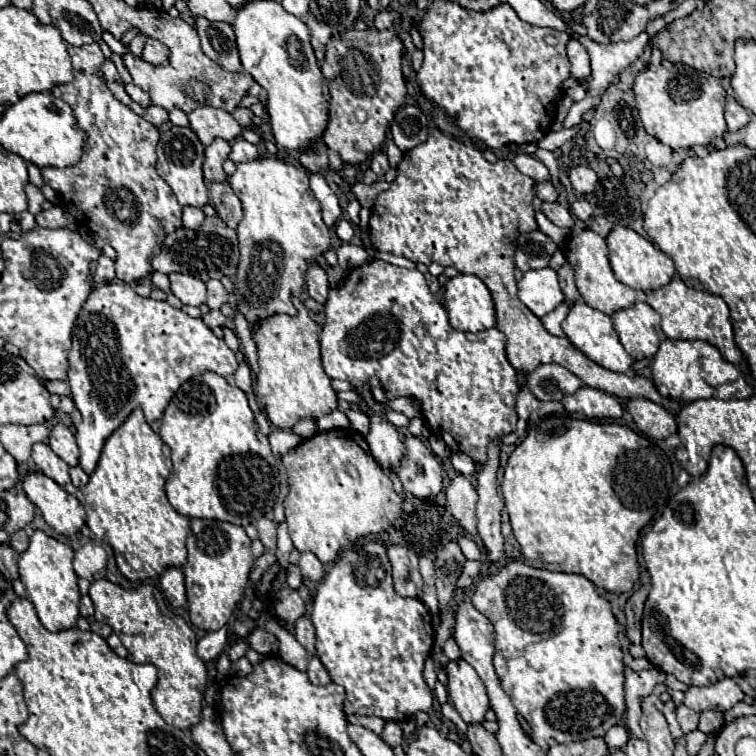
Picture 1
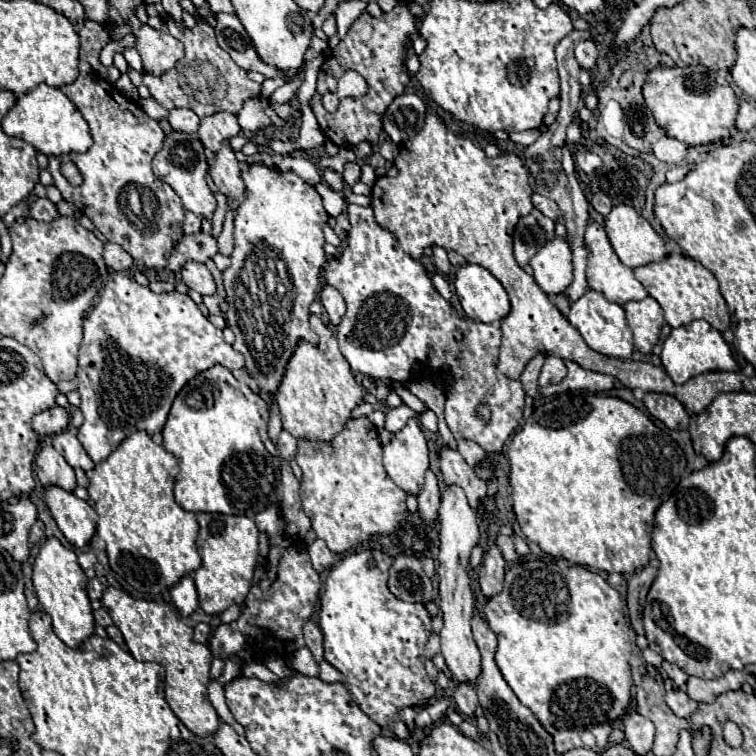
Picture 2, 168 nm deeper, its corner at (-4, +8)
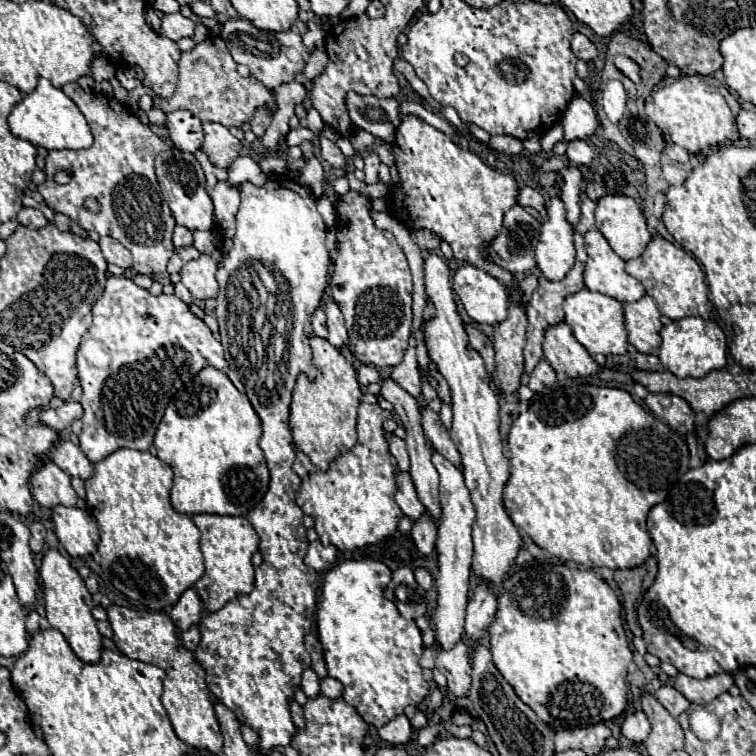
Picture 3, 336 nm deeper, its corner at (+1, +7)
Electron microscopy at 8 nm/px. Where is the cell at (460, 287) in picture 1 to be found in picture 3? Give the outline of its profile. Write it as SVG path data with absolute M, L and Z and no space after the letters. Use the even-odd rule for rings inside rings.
M464 264L452 278L452 288L464 304L468 316L478 324L498 324L508 316L506 286L488 272Z

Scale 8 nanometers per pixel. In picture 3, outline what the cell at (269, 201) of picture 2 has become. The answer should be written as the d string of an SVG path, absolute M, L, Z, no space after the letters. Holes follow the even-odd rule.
M268 180L266 186L254 186L250 182L242 184L240 196L242 202L236 214L234 246L222 260L216 274L220 290L216 296L214 314L220 324L224 358L228 362L226 374L232 380L232 384L242 394L248 396L264 430L260 438L260 448L266 456L266 464L270 470L270 486L262 502L254 506L246 516L260 536L263 563L255 569L254 590L250 594L236 596L222 610L208 612L202 618L200 622L202 640L194 652L194 658L206 672L206 684L210 692L226 708L230 708L238 716L238 720L242 720L258 734L258 752L270 754L274 746L290 746L296 734L296 726L290 716L290 702L294 700L294 692L300 686L302 672L310 668L310 656L304 648L304 636L310 632L314 622L318 572L304 564L308 538L306 528L302 524L304 512L296 504L296 492L300 490L302 478L292 470L296 446L288 426L288 412L296 378L300 374L306 374L308 380L314 382L318 372L308 344L308 338L312 336L310 318L322 302L328 276L332 270L332 260L324 244L326 226L316 210L315 198L302 198L298 192L282 188L276 180ZM252 262L254 272L246 272L246 266ZM260 282L264 288L256 286ZM230 294L252 294L252 298L230 298ZM268 294L278 294L278 298L270 298ZM256 338L260 342L256 342Z

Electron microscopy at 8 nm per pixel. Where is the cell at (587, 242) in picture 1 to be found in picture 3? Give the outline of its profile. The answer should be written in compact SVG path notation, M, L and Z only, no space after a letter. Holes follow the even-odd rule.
M588 230L584 242L588 252L584 282L588 290L612 296L618 302L634 302L644 296L644 286L624 270L624 260L598 230Z

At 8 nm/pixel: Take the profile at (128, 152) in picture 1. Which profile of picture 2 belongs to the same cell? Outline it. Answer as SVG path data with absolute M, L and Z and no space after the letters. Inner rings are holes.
M83 51L79 53L77 81L63 85L61 91L77 105L89 123L93 145L83 155L69 153L49 157L47 171L53 175L55 187L65 201L73 203L93 221L107 241L119 243L133 257L139 271L165 269L175 241L183 235L183 205L179 195L151 169L151 161L165 139L159 121L147 117L137 103L129 101L111 83L101 79L87 63ZM65 161L75 163L81 171L83 183L79 187L71 185L61 173L61 163Z

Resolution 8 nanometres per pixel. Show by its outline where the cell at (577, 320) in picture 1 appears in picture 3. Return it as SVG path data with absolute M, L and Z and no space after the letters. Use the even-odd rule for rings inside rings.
M582 288L580 292L574 292L564 300L564 312L566 312L566 322L570 322L570 326L572 326L574 338L592 356L627 353L628 336L626 326L624 326L624 310L618 300L614 300L606 294Z

